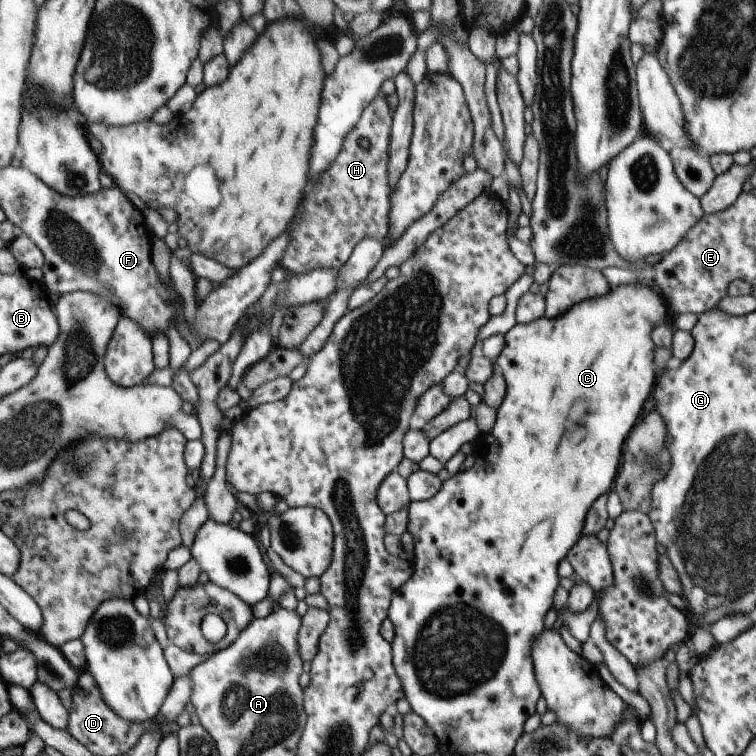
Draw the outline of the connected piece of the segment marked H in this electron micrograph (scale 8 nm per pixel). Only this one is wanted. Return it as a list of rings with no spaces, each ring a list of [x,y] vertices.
[[[375,95],[363,108],[358,121],[342,140],[334,161],[324,170],[322,179],[314,186],[303,204],[300,221],[290,230],[288,245],[284,248],[279,266],[288,274],[298,275],[317,268],[339,268],[349,258],[355,245],[363,238],[383,240],[388,233],[388,144],[392,112],[385,99]]]

